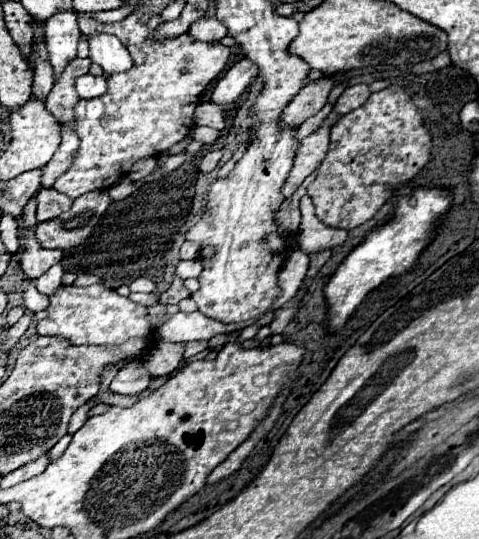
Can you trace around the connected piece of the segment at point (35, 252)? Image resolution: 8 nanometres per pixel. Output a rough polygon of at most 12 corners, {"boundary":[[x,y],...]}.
{"boundary":[[25,235],[21,269],[37,279],[59,263],[63,251],[45,251],[33,235]]}

